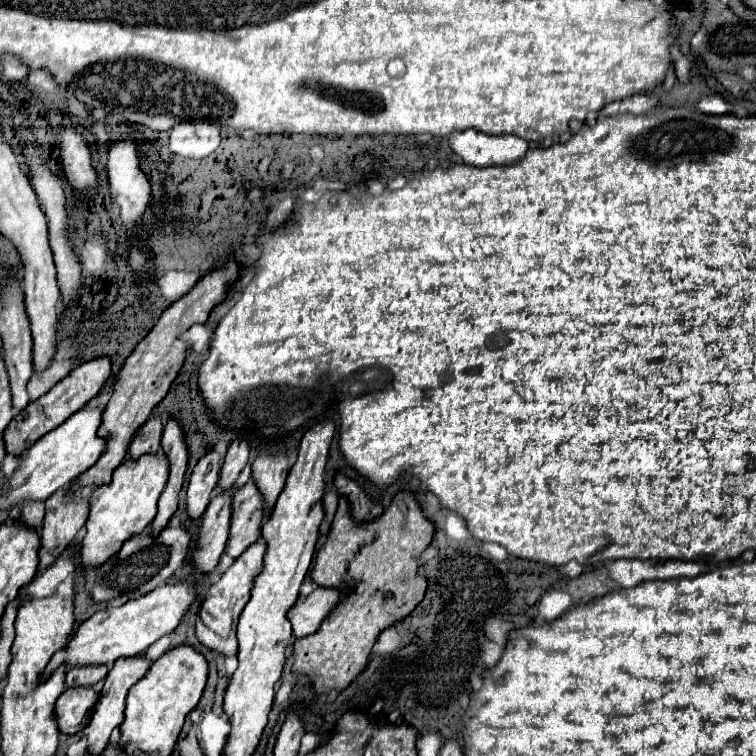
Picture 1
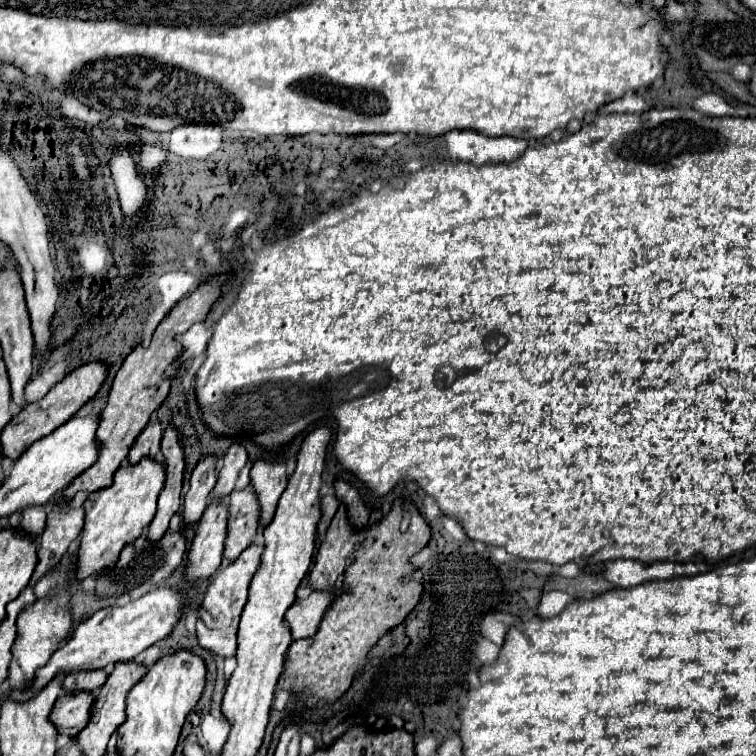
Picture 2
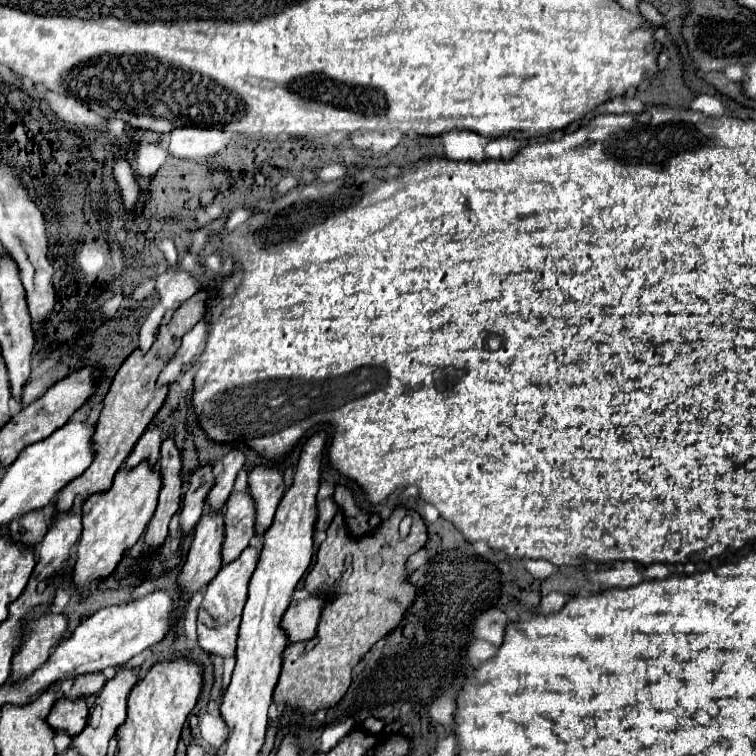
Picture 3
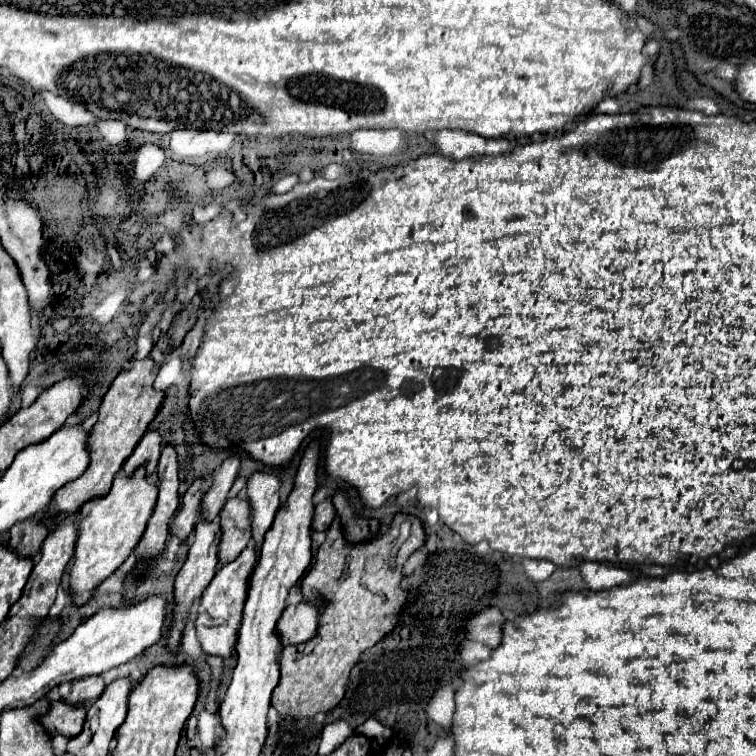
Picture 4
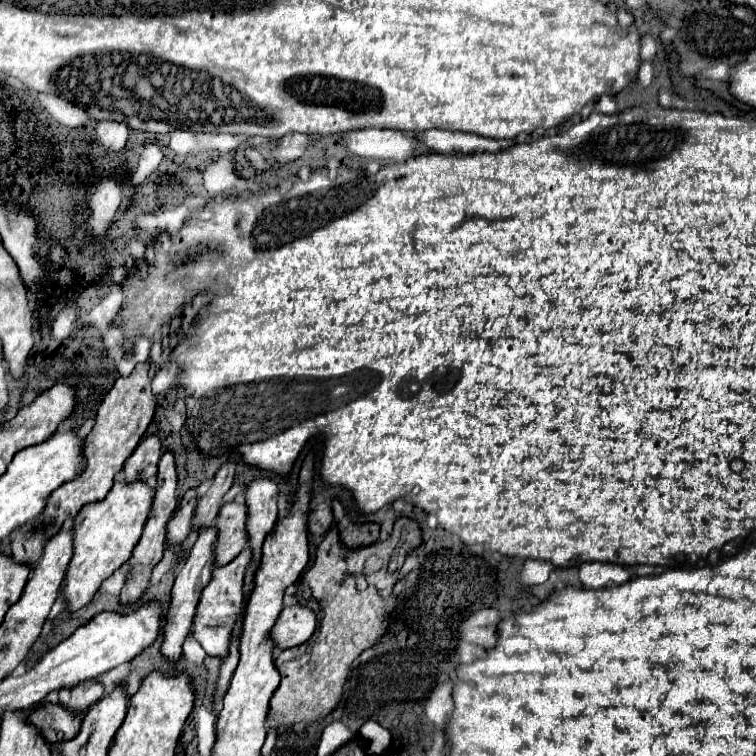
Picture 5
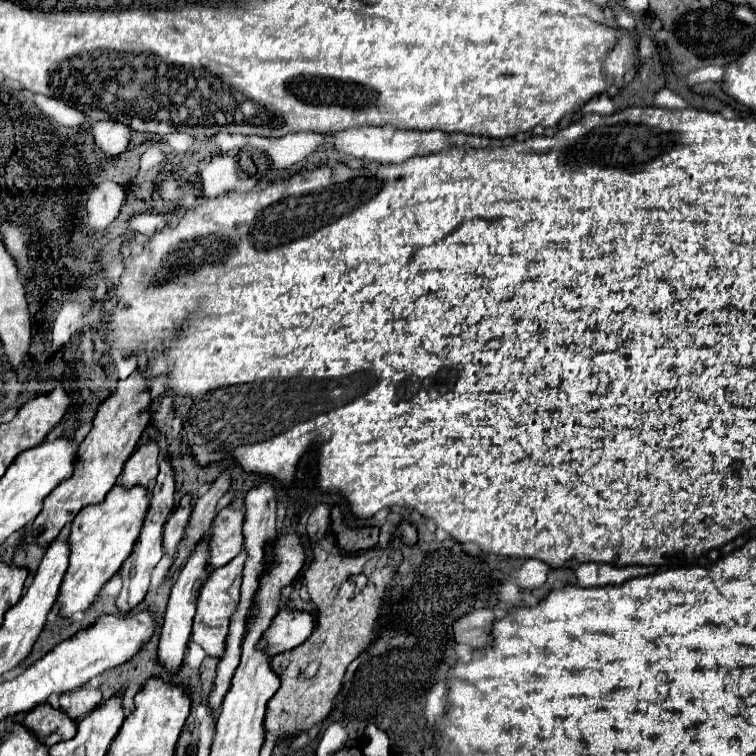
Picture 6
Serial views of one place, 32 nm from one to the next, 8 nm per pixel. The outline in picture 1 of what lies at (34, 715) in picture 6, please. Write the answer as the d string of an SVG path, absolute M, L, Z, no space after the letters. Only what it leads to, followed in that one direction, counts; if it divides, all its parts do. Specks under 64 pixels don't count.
M68 688L56 702L56 720L62 734L82 732L92 718L100 692L94 688Z

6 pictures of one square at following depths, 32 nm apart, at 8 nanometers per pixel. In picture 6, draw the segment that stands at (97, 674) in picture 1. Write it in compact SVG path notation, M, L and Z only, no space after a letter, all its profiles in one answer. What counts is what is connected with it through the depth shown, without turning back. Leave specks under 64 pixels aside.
M86 686L72 690L72 692L64 692L60 694L60 706L64 708L66 714L70 714L74 720L84 718L92 708L96 708L102 702L102 690L100 688L92 688L88 690Z

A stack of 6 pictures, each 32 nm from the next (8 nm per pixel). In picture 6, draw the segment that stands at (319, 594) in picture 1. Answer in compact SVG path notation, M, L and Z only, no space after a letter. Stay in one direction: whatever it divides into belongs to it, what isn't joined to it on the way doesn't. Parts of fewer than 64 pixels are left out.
M282 608L274 618L272 626L266 630L260 644L266 646L270 656L274 656L292 650L304 640L308 640L312 628L314 628L314 616L308 610L304 612L298 608Z

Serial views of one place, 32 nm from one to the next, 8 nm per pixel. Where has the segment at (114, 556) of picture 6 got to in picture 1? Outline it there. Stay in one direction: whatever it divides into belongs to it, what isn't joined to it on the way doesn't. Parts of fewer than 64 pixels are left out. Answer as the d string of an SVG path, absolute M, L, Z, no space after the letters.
M164 452L160 454L144 454L138 460L124 460L114 472L108 484L102 484L94 490L90 498L90 514L86 522L86 536L82 540L82 562L84 566L94 564L100 566L112 552L120 550L120 544L134 536L136 532L144 532L144 528L154 520L158 498L164 492L168 482L168 458Z

